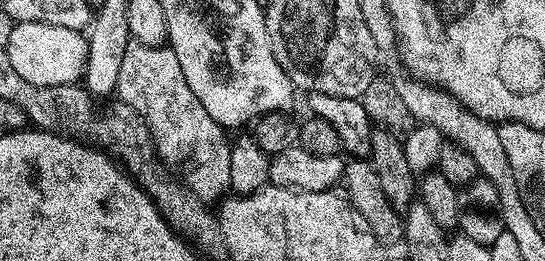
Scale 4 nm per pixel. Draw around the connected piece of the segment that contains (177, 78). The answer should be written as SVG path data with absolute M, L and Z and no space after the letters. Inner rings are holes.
M130 42L123 53L123 65L119 65L115 95L144 117L161 159L185 186L198 193L210 191L216 197L230 190L230 136L225 136L228 135L226 128L217 123L215 117L203 109L199 97L191 93L191 85L187 85L187 77L183 77L179 57L175 57L172 47Z

